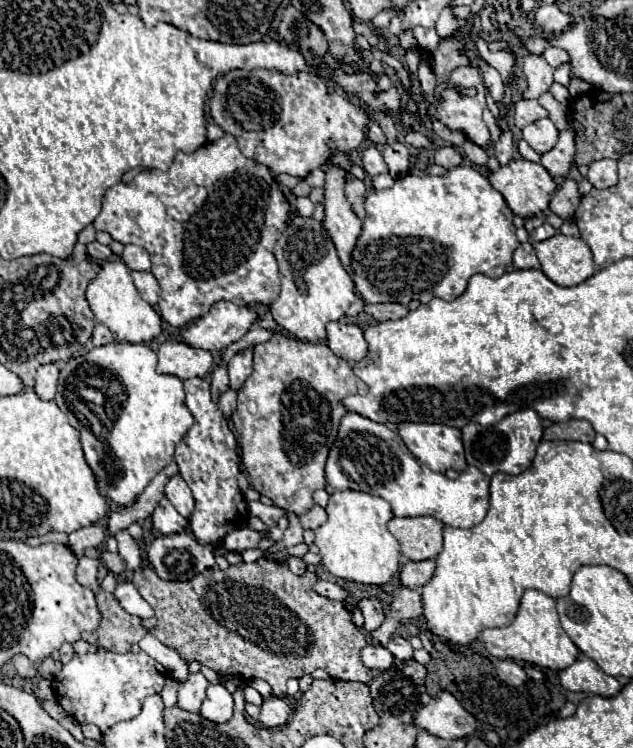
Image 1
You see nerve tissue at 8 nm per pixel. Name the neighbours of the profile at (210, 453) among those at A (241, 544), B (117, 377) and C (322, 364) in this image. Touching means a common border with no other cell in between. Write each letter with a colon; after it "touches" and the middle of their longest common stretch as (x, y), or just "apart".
A: touches (232, 531)
B: touches (191, 415)
C: touches (238, 443)

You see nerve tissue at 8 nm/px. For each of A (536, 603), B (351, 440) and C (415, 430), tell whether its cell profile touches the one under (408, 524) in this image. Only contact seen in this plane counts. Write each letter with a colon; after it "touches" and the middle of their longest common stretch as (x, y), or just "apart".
A: apart
B: touches (422, 515)
C: apart

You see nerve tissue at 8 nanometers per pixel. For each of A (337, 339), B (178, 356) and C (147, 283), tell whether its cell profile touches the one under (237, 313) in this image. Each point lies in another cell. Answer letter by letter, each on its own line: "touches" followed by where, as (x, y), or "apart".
A: apart
B: touches (197, 347)
C: apart

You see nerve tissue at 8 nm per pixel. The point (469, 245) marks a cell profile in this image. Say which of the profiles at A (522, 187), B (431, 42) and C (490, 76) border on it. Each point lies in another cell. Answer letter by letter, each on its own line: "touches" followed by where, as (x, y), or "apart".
A: touches (501, 195)
B: apart
C: apart

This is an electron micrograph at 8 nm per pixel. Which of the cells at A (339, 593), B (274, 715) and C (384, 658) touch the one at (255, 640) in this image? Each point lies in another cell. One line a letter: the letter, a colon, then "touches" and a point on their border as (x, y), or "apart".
A: touches (324, 596)
B: touches (279, 696)
C: touches (362, 661)

